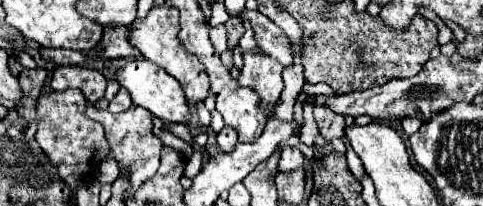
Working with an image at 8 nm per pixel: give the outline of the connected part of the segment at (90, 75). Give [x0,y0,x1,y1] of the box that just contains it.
[51,65,107,103]

